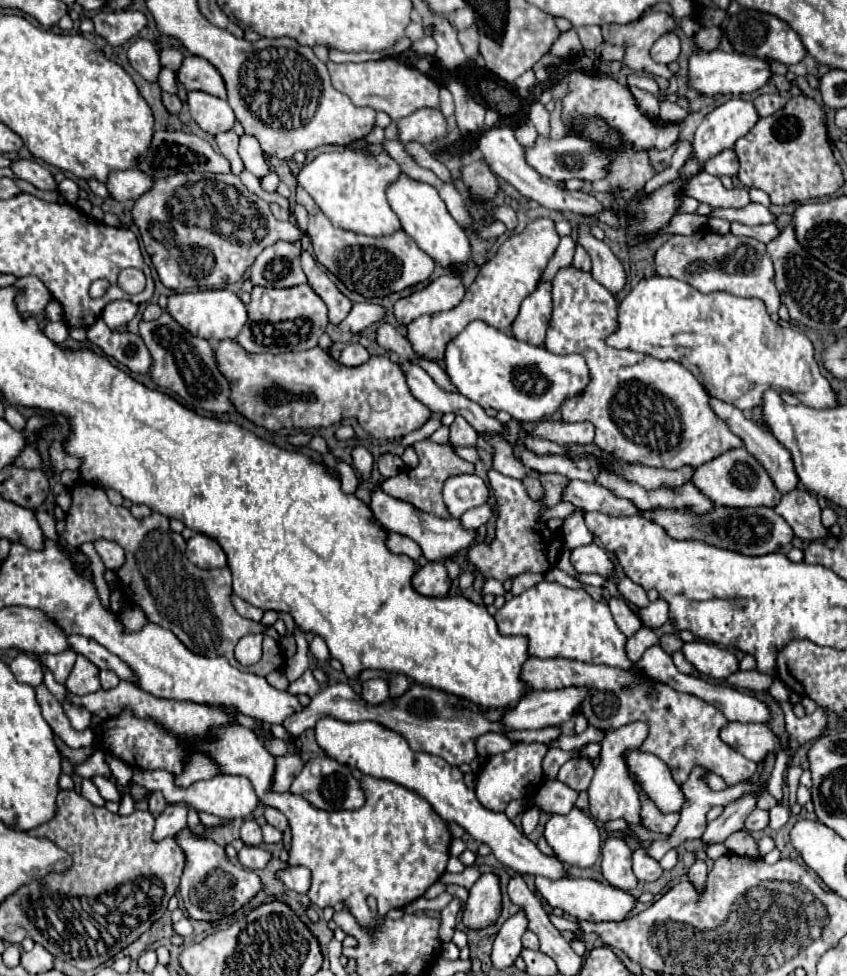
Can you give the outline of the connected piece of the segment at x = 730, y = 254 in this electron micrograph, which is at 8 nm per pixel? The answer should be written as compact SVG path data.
M697 231L689 237L669 237L655 255L657 273L663 277L675 277L689 283L701 293L725 291L739 297L757 297L765 301L769 313L777 313L781 307L781 295L775 287L775 273L765 243L751 237L735 237L731 233L717 235L711 231Z

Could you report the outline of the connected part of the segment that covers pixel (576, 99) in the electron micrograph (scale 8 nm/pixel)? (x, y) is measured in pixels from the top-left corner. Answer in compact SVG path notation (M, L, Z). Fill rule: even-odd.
M573 71L569 75L569 93L563 99L563 111L565 117L571 115L597 115L603 117L611 127L615 127L637 151L649 151L649 149L665 149L671 143L677 141L681 125L657 125L653 119L643 115L629 91L629 87L621 85L619 81L611 77L599 77L585 71Z

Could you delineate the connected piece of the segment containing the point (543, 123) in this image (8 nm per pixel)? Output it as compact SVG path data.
M533 101L529 105L529 119L537 127L539 135L549 137L549 111L545 109L545 105L541 105L539 101Z

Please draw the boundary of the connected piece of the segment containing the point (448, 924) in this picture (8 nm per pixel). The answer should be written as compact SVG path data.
M453 899L453 901L441 911L441 929L439 929L439 935L441 935L441 941L443 941L443 943L449 943L451 937L453 937L455 917L457 917L459 909L463 907L461 903L463 903L461 899Z

